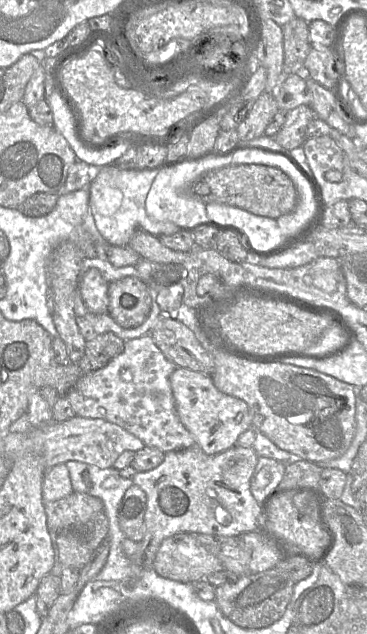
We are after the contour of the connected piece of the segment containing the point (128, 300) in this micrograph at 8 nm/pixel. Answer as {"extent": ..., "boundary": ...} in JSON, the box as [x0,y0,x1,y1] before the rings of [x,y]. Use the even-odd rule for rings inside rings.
{"extent":[108,276,152,328],"boundary":[[[127,276],[109,283],[108,309],[115,321],[124,328],[142,324],[149,316],[152,299],[149,287],[139,277]]]}

